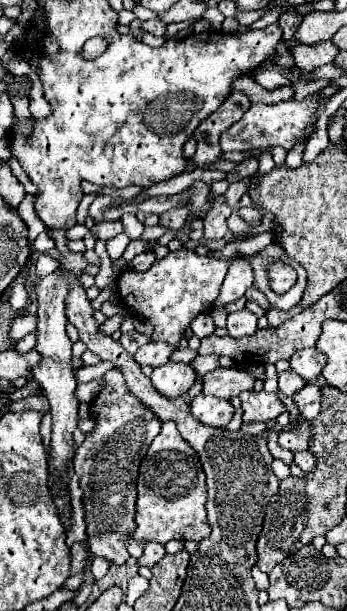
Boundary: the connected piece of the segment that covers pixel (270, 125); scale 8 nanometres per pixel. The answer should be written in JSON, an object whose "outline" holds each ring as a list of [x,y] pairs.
{"outline":[[[309,96],[303,102],[287,100],[277,104],[253,104],[239,122],[235,122],[229,130],[221,134],[221,150],[251,150],[251,148],[267,148],[267,146],[281,146],[285,150],[291,150],[295,140],[301,136],[309,136],[313,132],[313,120],[315,120],[315,108],[319,100],[317,96]]]}

